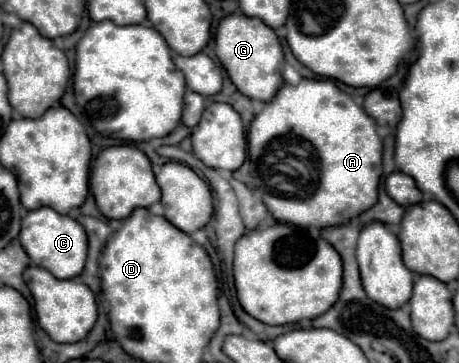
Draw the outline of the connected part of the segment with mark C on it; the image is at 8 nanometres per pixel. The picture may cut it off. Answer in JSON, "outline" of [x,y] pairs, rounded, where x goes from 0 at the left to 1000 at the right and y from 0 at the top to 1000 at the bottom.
{"outline":[[[81,573],[68,579],[50,606],[46,606],[46,645],[41,667],[63,700],[63,711],[107,744],[120,766],[163,766],[181,749],[185,738],[185,711],[190,711],[190,656],[181,623],[137,590],[124,590],[111,573]]]}

